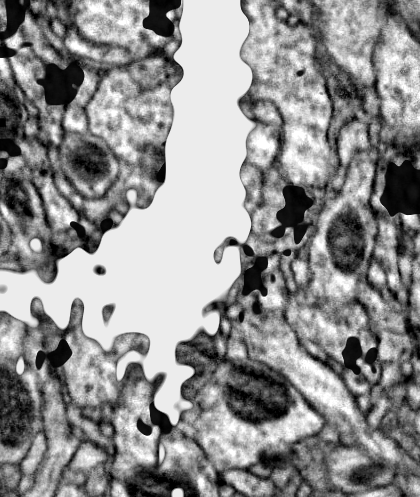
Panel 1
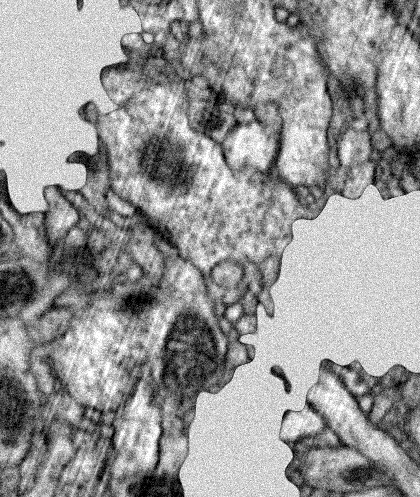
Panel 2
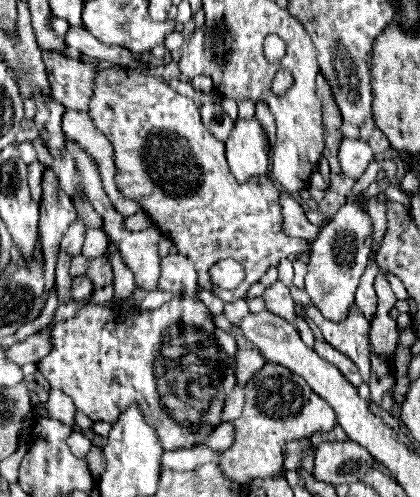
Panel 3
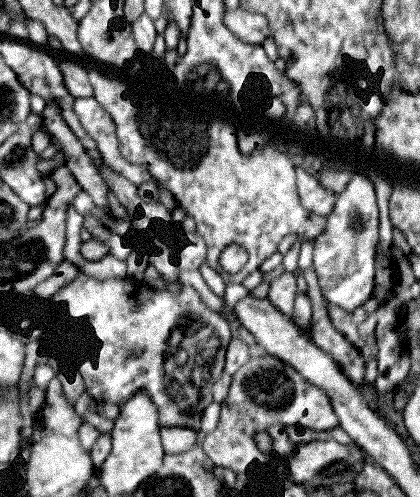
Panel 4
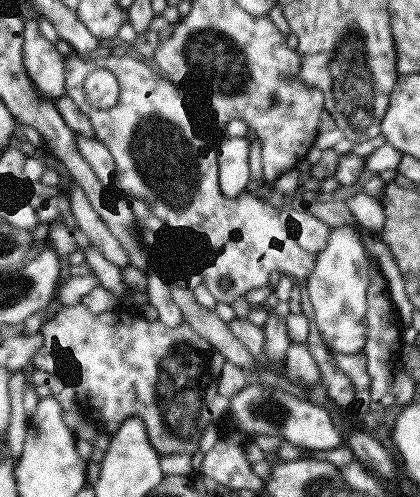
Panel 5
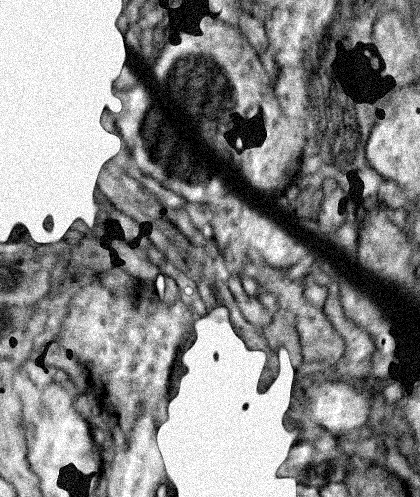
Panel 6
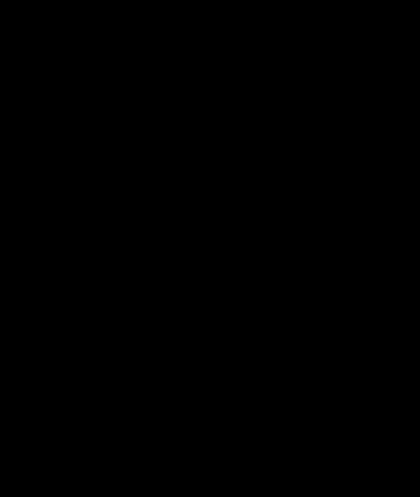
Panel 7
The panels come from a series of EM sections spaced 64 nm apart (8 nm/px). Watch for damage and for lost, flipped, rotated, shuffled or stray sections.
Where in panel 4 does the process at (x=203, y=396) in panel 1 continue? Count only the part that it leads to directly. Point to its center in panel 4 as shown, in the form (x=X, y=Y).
(x=221, y=389)

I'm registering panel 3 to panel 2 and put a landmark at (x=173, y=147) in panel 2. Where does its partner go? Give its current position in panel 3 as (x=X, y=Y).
(x=181, y=149)

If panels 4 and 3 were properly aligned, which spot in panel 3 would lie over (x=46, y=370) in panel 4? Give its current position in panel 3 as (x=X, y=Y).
(x=35, y=391)

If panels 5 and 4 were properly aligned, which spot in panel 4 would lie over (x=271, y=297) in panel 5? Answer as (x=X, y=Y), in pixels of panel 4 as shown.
(x=279, y=268)

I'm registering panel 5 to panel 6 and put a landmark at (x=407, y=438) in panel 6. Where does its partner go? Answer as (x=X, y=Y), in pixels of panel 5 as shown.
(x=388, y=463)

